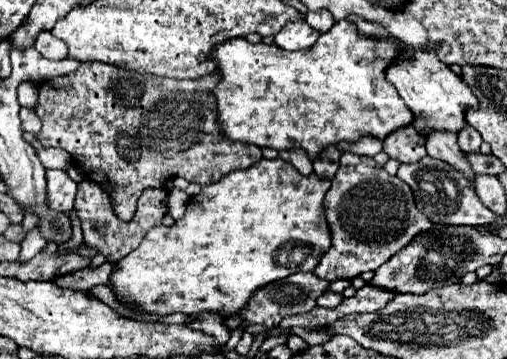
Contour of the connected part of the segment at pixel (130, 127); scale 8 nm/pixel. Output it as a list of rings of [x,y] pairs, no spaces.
[[[83,62],[75,74],[53,78],[39,86],[37,116],[43,120],[41,144],[45,148],[63,148],[79,166],[85,178],[97,182],[111,200],[119,220],[129,222],[135,216],[137,200],[147,188],[163,188],[165,180],[181,176],[201,186],[217,182],[231,170],[245,170],[261,160],[261,148],[247,142],[231,142],[225,138],[217,122],[217,102],[213,90],[219,72],[197,80],[173,80],[153,74],[139,74],[103,62]]]

